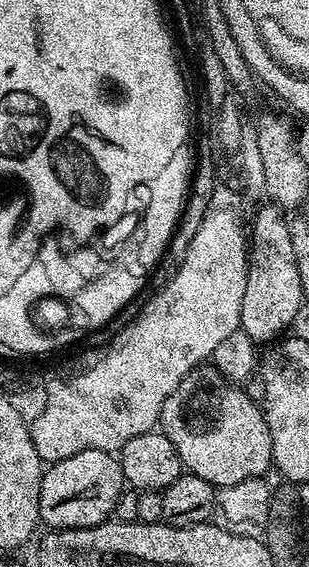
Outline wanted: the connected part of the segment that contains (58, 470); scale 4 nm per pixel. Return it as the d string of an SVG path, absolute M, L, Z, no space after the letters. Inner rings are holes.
M101 449L78 451L70 459L51 462L40 484L40 519L53 530L89 529L113 516L120 492L126 489L124 472L113 454Z

